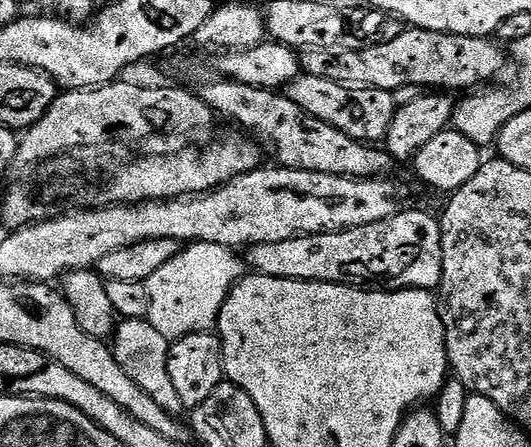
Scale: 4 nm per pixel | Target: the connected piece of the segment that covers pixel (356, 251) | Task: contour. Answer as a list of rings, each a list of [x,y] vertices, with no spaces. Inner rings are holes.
[[[404,209],[385,221],[377,221],[364,227],[350,227],[347,231],[325,231],[322,235],[298,235],[289,241],[256,243],[245,255],[245,263],[256,275],[268,275],[278,279],[296,279],[306,283],[346,283],[364,289],[384,291],[434,292],[443,282],[443,254],[441,253],[441,229],[433,214]]]

